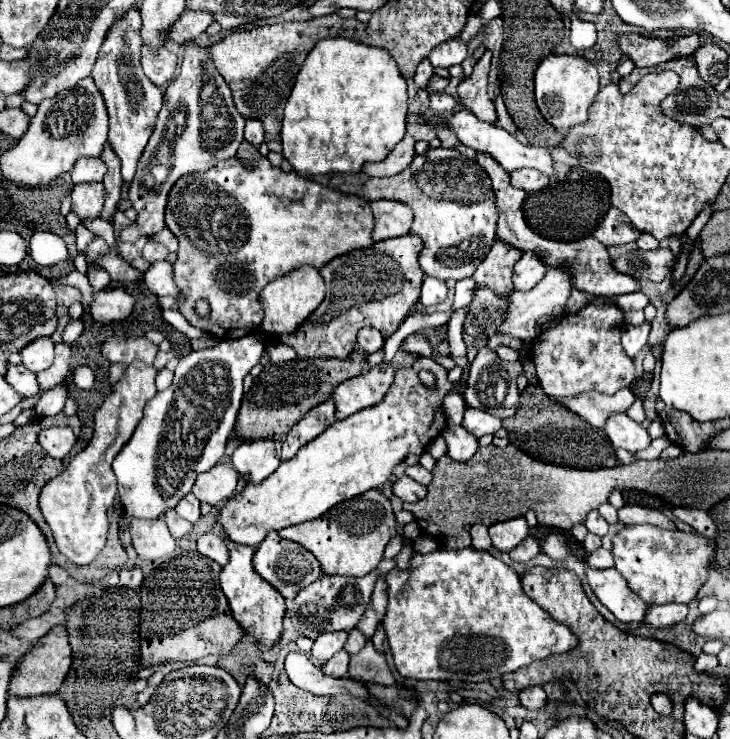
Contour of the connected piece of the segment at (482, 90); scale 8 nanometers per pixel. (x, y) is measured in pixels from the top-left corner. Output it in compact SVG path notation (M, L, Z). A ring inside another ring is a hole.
M486 49L484 57L476 61L474 73L460 81L458 85L458 99L460 103L478 119L486 123L496 123L498 115L494 109L494 103L488 99L486 83L488 83L488 71L490 71L490 57L492 53Z

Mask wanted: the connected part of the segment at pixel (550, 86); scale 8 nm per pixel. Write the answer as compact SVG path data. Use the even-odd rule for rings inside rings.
M554 55L542 59L536 69L536 103L544 119L556 129L570 129L586 121L588 107L598 93L598 71L596 67L580 55Z

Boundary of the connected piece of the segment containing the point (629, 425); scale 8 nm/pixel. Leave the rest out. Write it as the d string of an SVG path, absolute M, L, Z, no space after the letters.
M624 413L610 415L608 423L604 427L604 433L614 447L622 447L626 451L638 451L638 449L644 449L650 445L648 431Z

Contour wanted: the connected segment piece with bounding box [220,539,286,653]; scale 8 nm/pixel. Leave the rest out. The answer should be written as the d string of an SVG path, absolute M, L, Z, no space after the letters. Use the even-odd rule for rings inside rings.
M226 539L226 545L230 549L230 561L226 567L222 567L220 587L230 603L230 611L234 615L234 619L238 621L238 625L244 629L246 635L252 635L258 643L258 649L266 653L282 637L282 619L284 619L284 611L286 611L286 601L274 587L270 587L270 583L260 579L260 575L254 571L254 567L252 567L254 549L252 547L236 545L230 539Z

